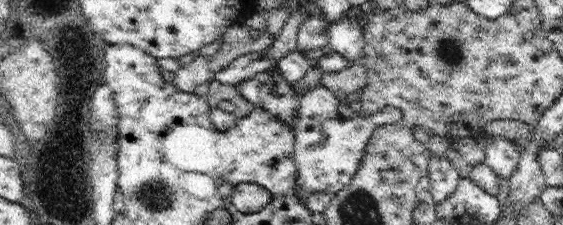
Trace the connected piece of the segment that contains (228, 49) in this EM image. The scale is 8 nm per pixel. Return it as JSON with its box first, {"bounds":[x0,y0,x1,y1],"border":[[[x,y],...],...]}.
{"bounds":[208,22,275,75],"border":[[[233,22],[225,30],[219,51],[208,57],[208,66],[213,75],[241,55],[263,52],[272,45],[275,39],[275,35],[264,31],[260,39],[254,40],[249,31],[251,31],[250,26],[239,22]]]}

